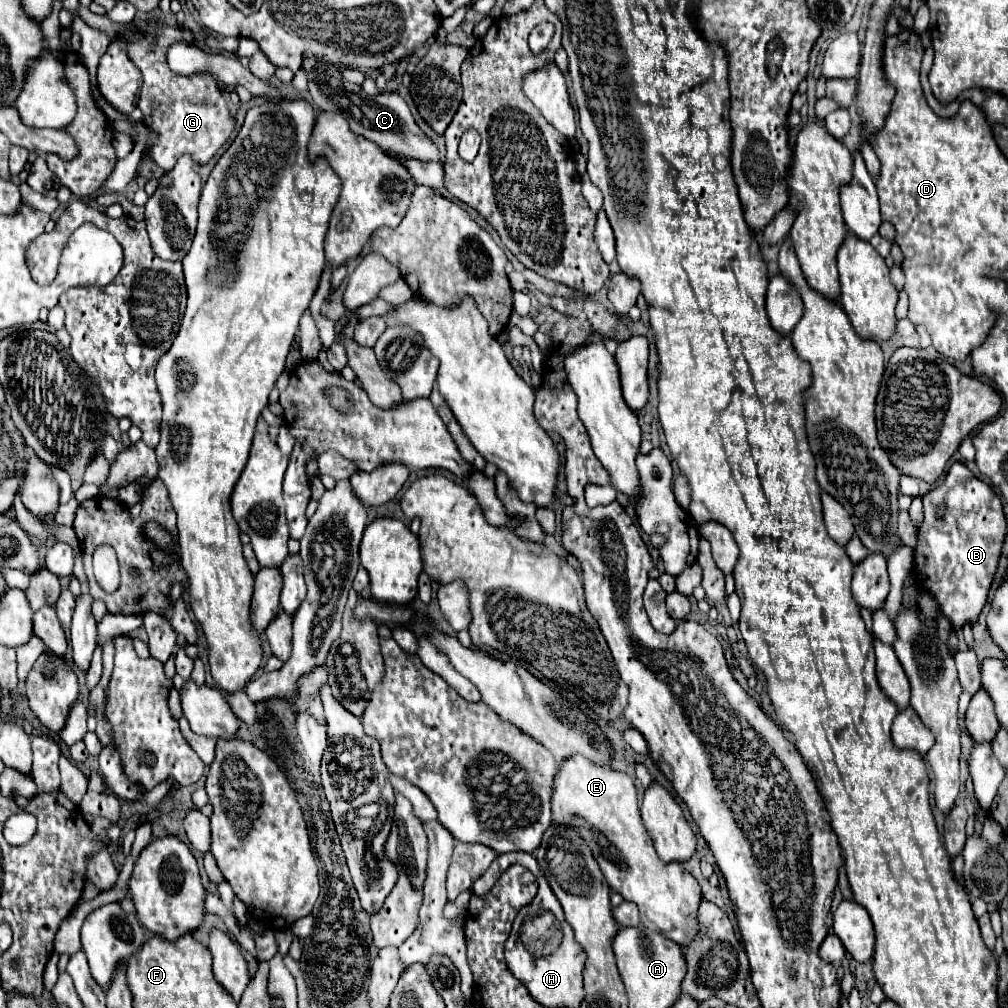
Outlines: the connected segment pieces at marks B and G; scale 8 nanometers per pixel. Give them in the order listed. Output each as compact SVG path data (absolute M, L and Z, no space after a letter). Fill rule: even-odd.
M953 463L943 483L925 493L921 499L923 499L925 519L917 531L917 545L915 545L915 557L917 557L915 563L919 569L917 573L921 579L921 589L939 603L941 613L951 619L953 627L961 629L965 623L973 623L977 619L987 601L987 591L993 581L1005 537L1003 507L997 493L987 483L977 479L963 463ZM939 507L945 509L941 517L937 515Z
M141 27L145 31L145 41L139 45L127 43L129 57L143 73L143 87L139 95L139 109L143 111L143 123L157 133L155 139L149 141L147 151L155 159L159 167L165 171L173 169L177 157L191 155L199 165L207 163L221 145L231 137L235 129L235 119L229 115L229 107L221 97L221 89L217 81L209 75L191 75L183 77L173 73L165 61L165 49L173 41L187 41L194 44L194 39L187 29L151 29ZM157 41L153 47L151 43Z

